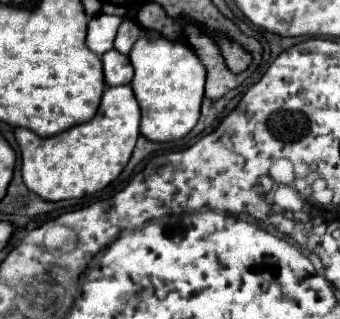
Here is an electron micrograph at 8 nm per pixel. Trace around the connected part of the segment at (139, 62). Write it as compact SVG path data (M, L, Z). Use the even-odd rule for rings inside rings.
M142 32L128 54L134 78L130 82L142 110L140 132L152 142L172 142L184 138L200 118L206 72L200 58L184 44L170 42L156 32Z

